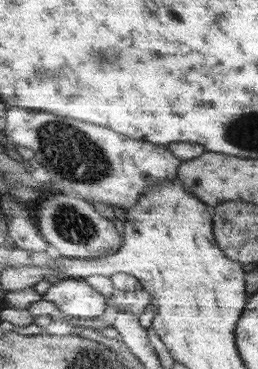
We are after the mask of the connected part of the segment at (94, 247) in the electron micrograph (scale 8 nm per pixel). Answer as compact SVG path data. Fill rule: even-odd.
M48 193L45 200L38 200L34 205L34 216L41 235L60 252L60 256L80 259L101 258L118 253L124 245L123 237L115 221L103 217L89 201L79 197L75 198L65 193Z

